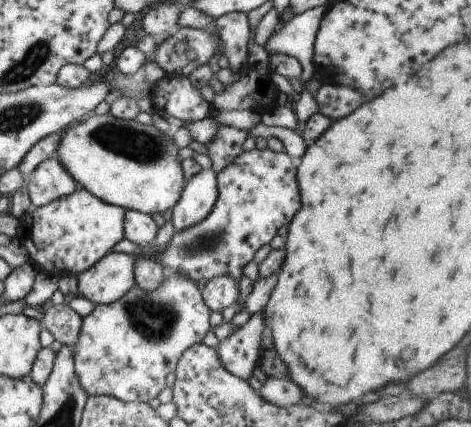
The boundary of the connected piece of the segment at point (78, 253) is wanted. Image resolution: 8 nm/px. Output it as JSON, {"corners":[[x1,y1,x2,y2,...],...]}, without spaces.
{"corners":[[76,184,74,191,49,204,31,207,20,218,17,235,29,251,31,266,52,277,62,273,78,275,100,261,116,243,124,239,123,223,126,209,92,195]]}

